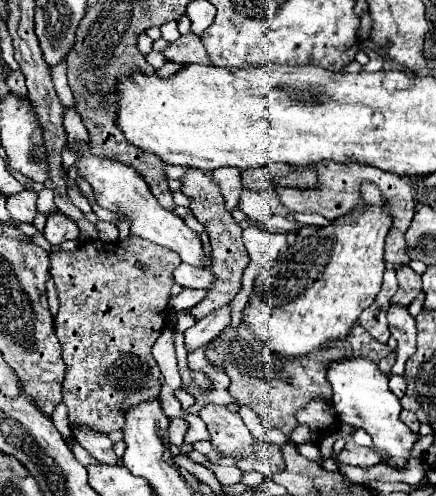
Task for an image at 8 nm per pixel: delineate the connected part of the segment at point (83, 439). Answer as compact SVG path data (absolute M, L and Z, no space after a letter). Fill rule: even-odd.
M74 430L74 436L78 438L78 442L82 444L82 448L88 450L88 454L92 458L96 458L100 464L110 464L110 466L120 466L120 458L116 458L114 450L112 450L112 440L106 434L96 434L90 430Z

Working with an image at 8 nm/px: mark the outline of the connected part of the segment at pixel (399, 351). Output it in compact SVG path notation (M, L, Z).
M392 306L388 310L388 322L390 322L392 336L398 340L392 374L402 374L406 360L416 350L416 320L408 314L404 306Z

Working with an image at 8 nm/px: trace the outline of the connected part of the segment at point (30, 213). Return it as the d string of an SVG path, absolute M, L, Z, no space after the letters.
M22 190L20 194L14 194L8 198L8 212L14 218L14 222L24 222L24 224L34 224L36 216L36 192Z

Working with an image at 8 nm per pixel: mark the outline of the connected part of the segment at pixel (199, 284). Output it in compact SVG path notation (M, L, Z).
M182 262L174 270L174 280L184 288L210 288L214 274L212 274L210 266L206 266L206 268L194 268L194 266Z

